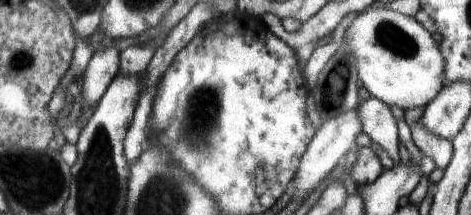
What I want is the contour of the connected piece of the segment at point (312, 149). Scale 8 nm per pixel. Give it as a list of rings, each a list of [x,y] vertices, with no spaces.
[[[357,107],[324,121],[323,125],[318,128],[316,137],[313,137],[309,144],[309,149],[304,153],[301,160],[301,169],[297,169],[297,181],[293,181],[295,183],[295,193],[292,197],[295,199],[305,197],[319,181],[329,175],[339,163],[339,159],[344,157],[356,145],[355,139],[363,131],[363,127],[359,117],[357,117]]]

